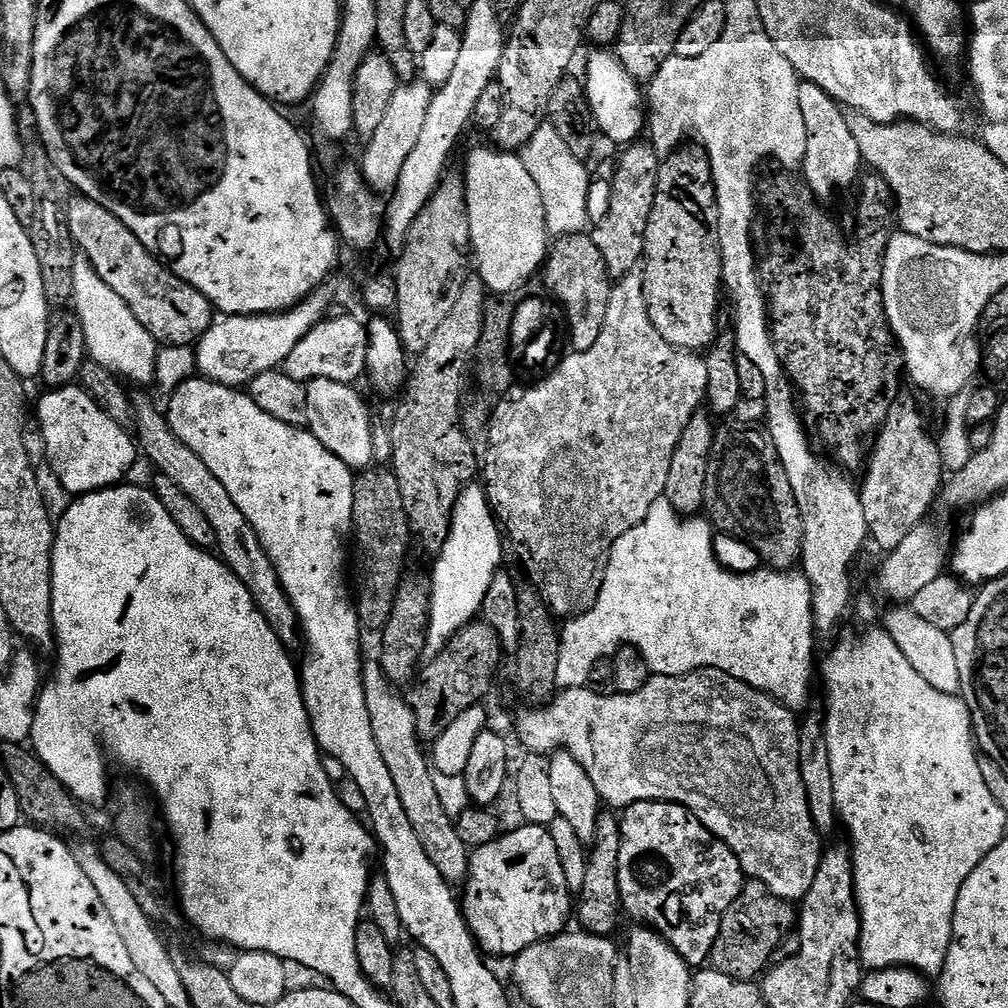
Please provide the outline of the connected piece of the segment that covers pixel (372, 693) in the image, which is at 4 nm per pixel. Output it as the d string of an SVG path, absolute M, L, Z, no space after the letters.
M365 663L364 693L366 710L370 710L370 730L374 730L374 742L378 742L386 770L390 770L390 778L394 778L398 798L402 798L402 806L406 810L406 818L410 818L415 843L419 851L420 848L424 851L425 858L432 863L433 870L442 879L463 885L468 879L470 850L462 838L458 838L455 819L448 816L446 810L442 810L442 801L438 799L438 790L434 787L432 777L434 769L426 755L425 745L416 734L416 719L412 708L407 699L396 692L399 692L397 685L386 679L379 663Z

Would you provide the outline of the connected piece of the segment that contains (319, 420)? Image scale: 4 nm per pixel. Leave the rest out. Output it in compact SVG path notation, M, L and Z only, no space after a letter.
M330 378L309 380L306 394L306 414L308 415L307 429L330 450L341 462L350 469L363 470L373 467L374 438L372 429L374 421L368 413L368 404L355 391L353 385L342 382L330 382Z

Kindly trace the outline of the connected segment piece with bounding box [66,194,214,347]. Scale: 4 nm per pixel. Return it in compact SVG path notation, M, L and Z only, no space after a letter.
M76 194L73 197L66 204L69 233L77 249L87 258L90 266L94 266L98 278L102 278L102 282L106 282L106 286L110 286L110 290L114 290L114 294L118 294L118 298L122 298L122 302L130 306L130 314L134 314L134 318L138 318L138 322L142 322L142 326L146 326L149 334L161 345L189 347L200 341L214 323L212 303L201 292L194 290L194 286L175 276L163 260L148 252L146 246L138 242L135 234L122 221L114 218L114 214L110 214L110 210L98 206L98 202L85 196Z

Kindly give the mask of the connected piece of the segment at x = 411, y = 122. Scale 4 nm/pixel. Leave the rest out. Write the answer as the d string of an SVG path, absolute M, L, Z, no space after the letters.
M416 78L411 82L401 83L390 98L390 106L386 109L378 130L374 130L374 134L367 137L368 149L365 150L364 157L358 160L358 167L364 175L364 181L373 192L388 194L395 188L398 174L402 174L402 166L406 166L406 158L410 158L414 146L418 146L418 137L422 134L426 123L426 113L430 110L433 91L433 85Z

